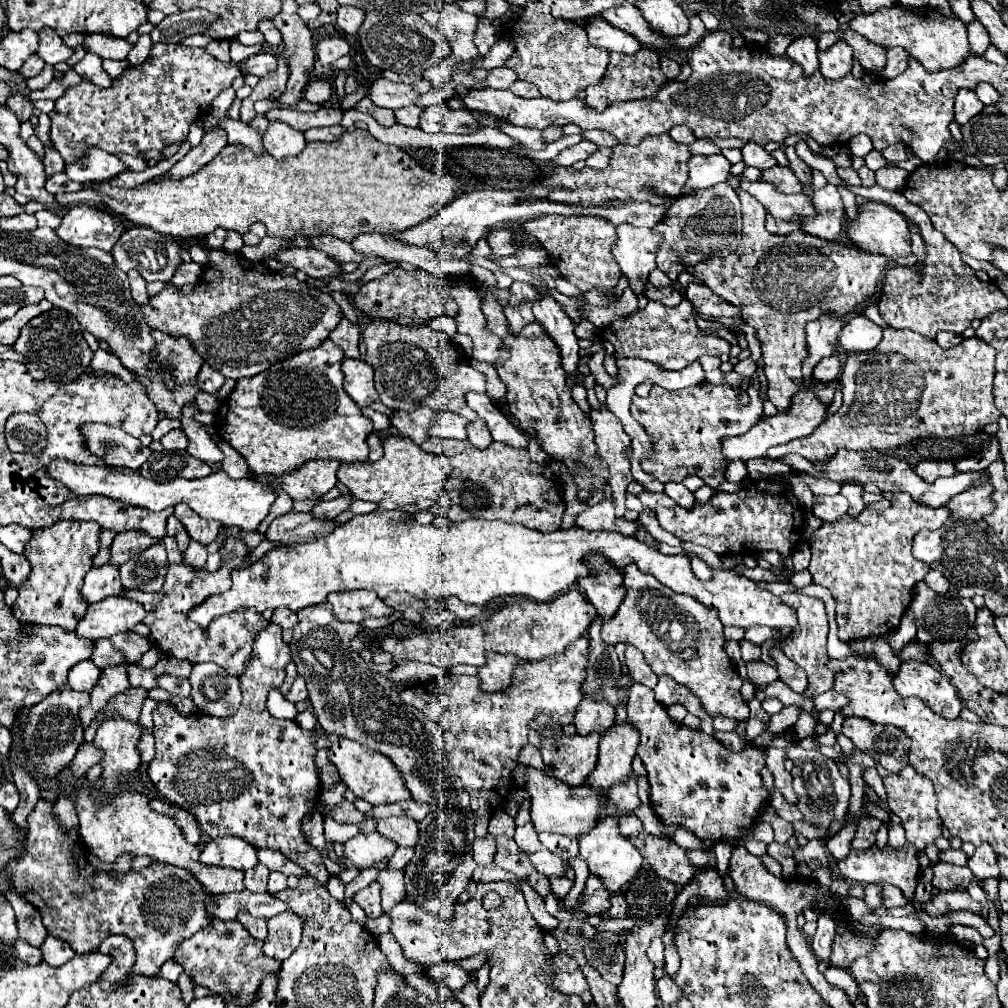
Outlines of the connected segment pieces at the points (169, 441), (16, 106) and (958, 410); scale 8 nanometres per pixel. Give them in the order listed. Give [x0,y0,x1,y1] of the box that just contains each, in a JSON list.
[[160,430,188,450],[6,92,32,122],[766,328,1000,462]]

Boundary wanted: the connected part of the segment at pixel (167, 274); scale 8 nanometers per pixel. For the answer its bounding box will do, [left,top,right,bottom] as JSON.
[112,226,180,282]

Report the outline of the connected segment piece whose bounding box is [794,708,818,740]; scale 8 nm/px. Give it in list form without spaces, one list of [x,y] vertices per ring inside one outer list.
[[[800,708],[800,716],[794,724],[798,737],[802,740],[815,733],[817,721],[810,714]]]

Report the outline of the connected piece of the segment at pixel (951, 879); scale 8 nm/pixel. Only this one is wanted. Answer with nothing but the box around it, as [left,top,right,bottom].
[932,862,974,892]

